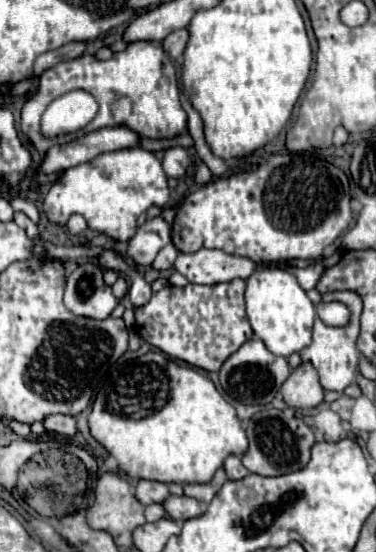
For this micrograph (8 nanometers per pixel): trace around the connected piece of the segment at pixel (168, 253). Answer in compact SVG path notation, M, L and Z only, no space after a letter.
M168 243L168 245L158 253L158 257L154 259L152 267L158 269L158 271L166 271L166 269L170 269L170 267L174 265L176 255L178 255L178 249L176 249L172 243Z

